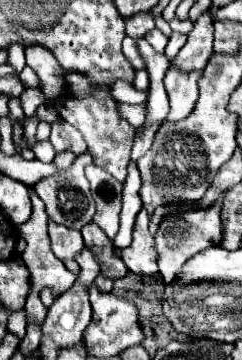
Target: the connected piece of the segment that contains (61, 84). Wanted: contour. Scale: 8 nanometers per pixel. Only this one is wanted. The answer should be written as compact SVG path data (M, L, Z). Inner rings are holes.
M27 46L25 48L27 66L31 66L43 84L43 94L47 102L55 102L65 92L65 78L63 68L55 60L55 56L45 50L43 46ZM33 50L33 52L31 52Z

